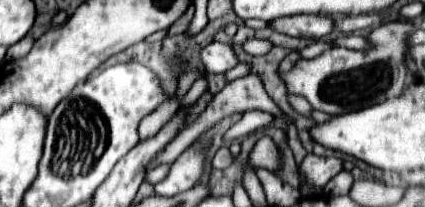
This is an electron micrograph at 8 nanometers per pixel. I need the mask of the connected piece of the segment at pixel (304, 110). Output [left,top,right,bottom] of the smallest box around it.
[289,95,313,117]

